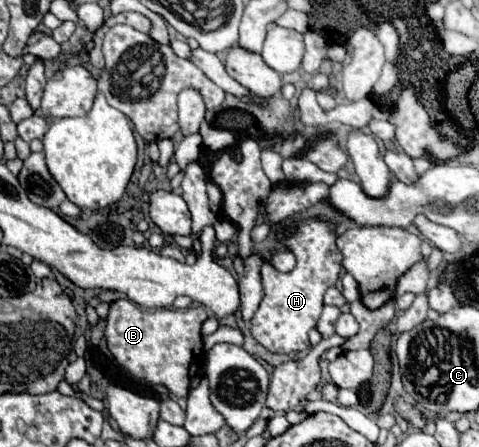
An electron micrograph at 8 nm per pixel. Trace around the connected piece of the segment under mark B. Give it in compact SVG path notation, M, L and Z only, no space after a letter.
M116 299L110 303L106 321L108 349L130 375L150 385L164 385L176 397L188 397L192 377L204 365L200 327L208 319L204 307L190 309L152 309L144 311L130 299Z

